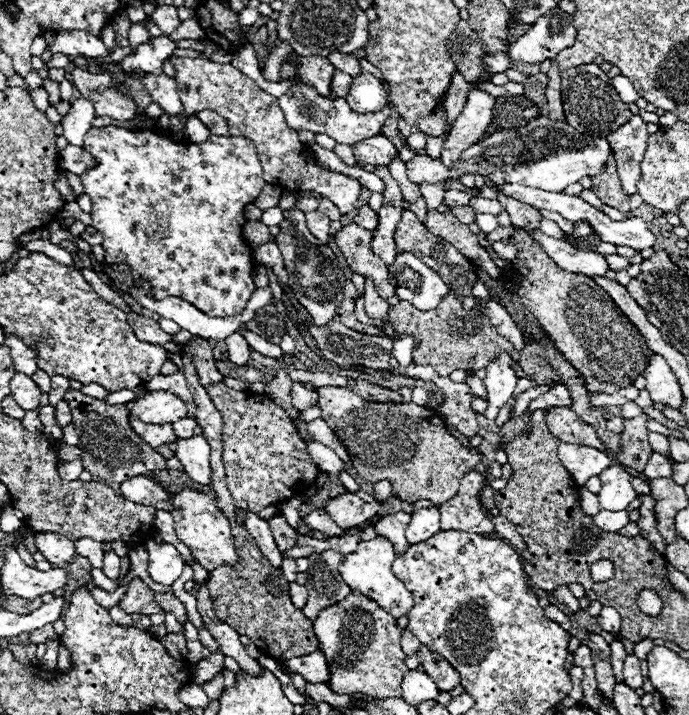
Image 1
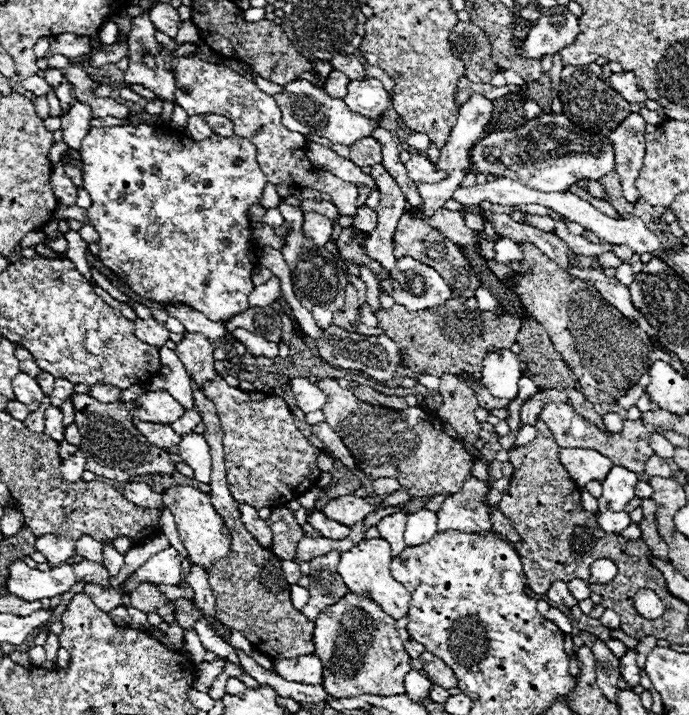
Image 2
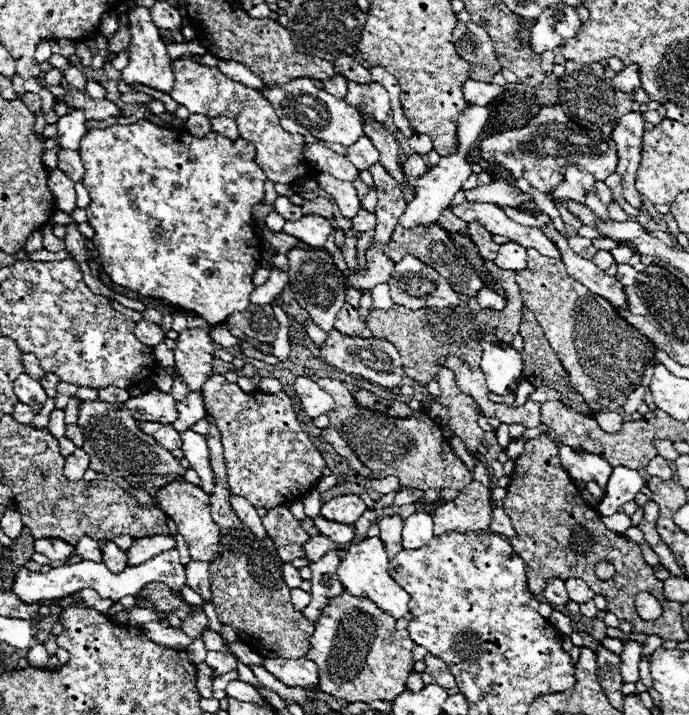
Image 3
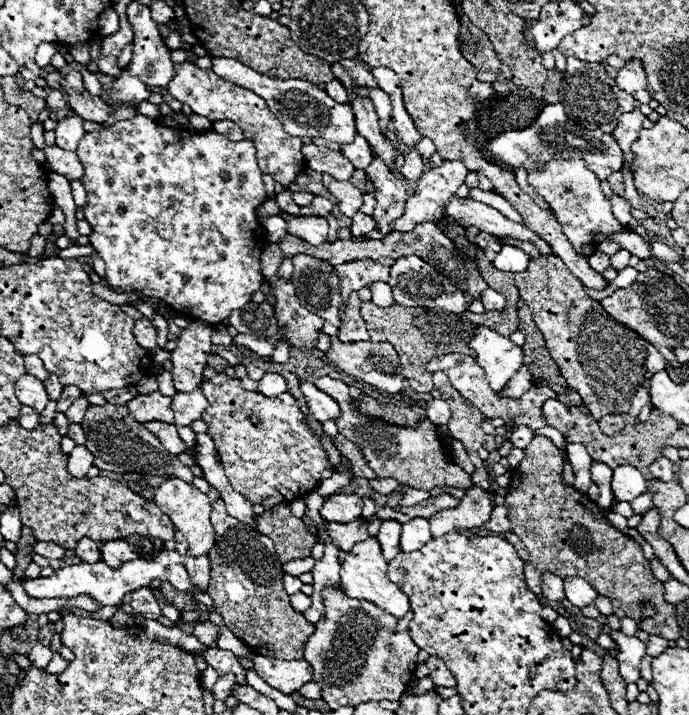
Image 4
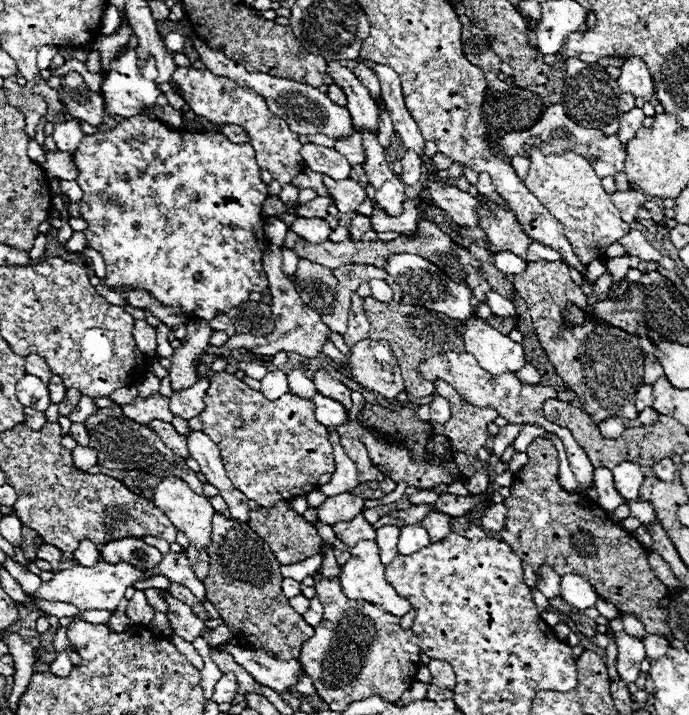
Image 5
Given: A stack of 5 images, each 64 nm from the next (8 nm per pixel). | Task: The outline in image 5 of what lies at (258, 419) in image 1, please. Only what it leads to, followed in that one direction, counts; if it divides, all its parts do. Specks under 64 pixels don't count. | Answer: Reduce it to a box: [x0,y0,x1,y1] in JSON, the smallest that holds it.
[200,372,334,508]

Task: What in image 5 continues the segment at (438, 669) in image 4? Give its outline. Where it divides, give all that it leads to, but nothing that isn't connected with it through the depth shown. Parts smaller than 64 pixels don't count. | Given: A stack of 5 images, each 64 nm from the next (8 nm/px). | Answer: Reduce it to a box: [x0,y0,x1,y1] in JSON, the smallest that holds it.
[428,658,456,690]

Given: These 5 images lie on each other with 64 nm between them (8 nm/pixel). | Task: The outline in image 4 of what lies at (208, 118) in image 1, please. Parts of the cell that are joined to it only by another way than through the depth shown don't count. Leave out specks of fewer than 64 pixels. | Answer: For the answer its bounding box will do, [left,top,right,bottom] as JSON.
[212,120,244,140]

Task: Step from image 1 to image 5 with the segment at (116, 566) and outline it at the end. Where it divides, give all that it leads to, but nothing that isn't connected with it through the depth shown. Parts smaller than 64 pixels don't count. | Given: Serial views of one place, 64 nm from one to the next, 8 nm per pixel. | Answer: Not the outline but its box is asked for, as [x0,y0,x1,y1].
[100,538,162,568]

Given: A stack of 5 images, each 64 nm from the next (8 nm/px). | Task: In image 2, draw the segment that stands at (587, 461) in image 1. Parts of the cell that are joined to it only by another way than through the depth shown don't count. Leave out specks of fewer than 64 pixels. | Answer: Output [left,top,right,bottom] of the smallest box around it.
[560,448,612,486]

